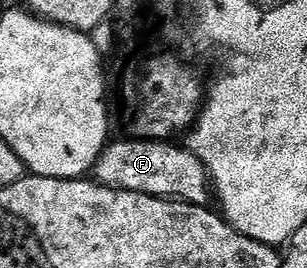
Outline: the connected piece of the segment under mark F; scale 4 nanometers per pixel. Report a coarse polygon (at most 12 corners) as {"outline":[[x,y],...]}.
{"outline":[[178,142],[107,143],[109,188],[209,205],[206,168]]}

